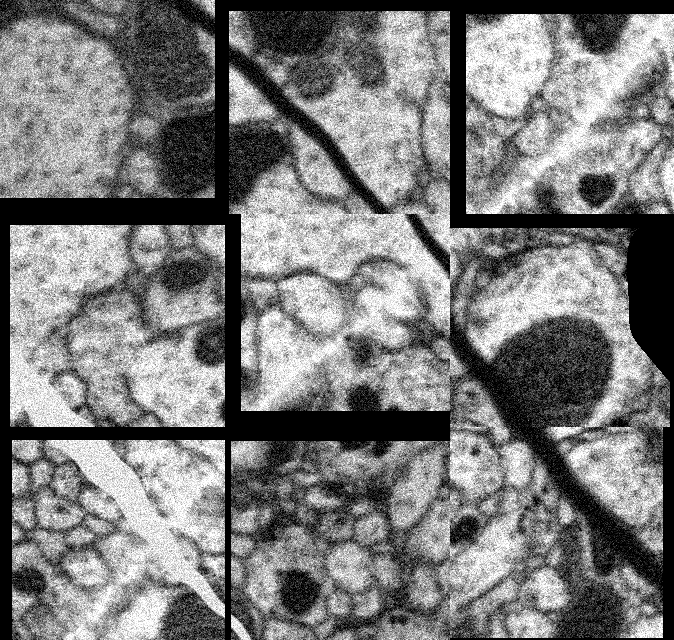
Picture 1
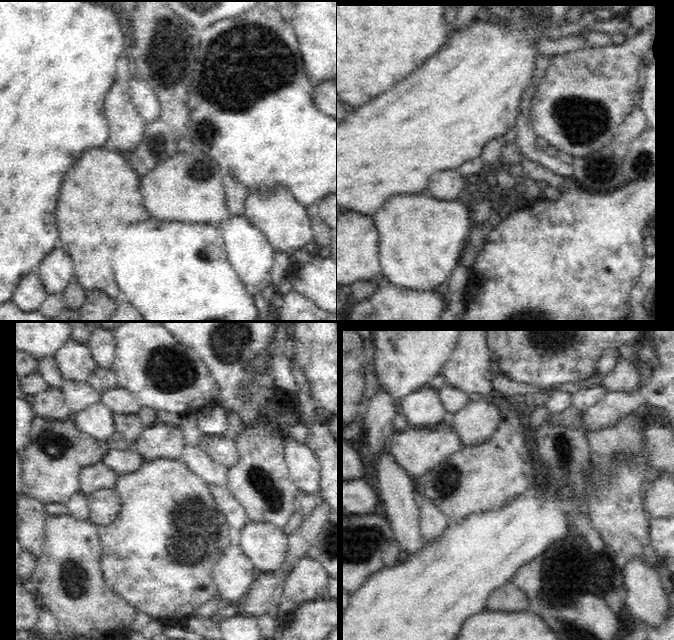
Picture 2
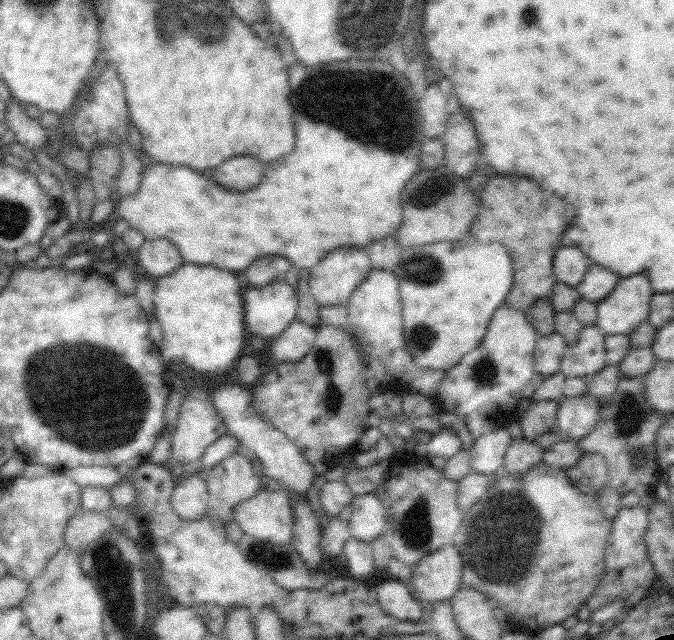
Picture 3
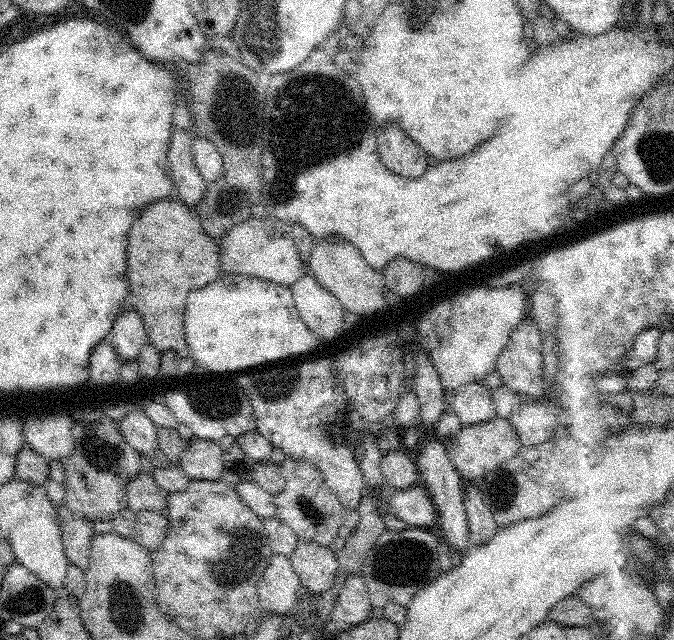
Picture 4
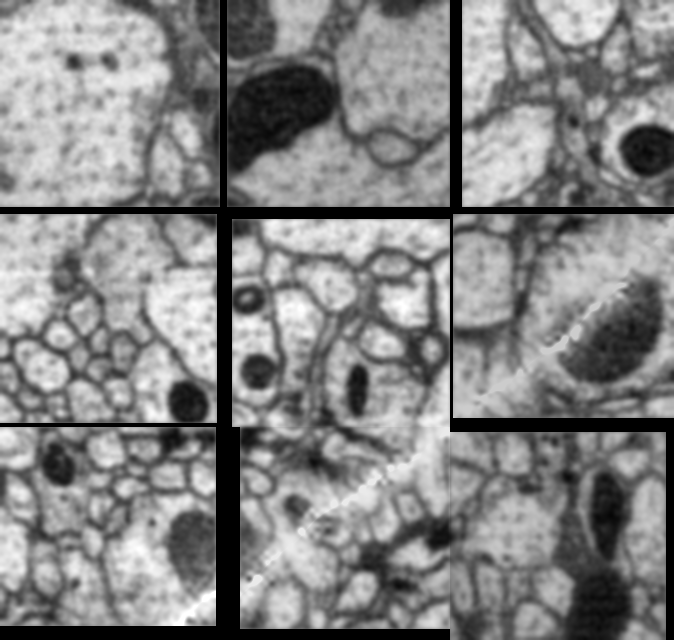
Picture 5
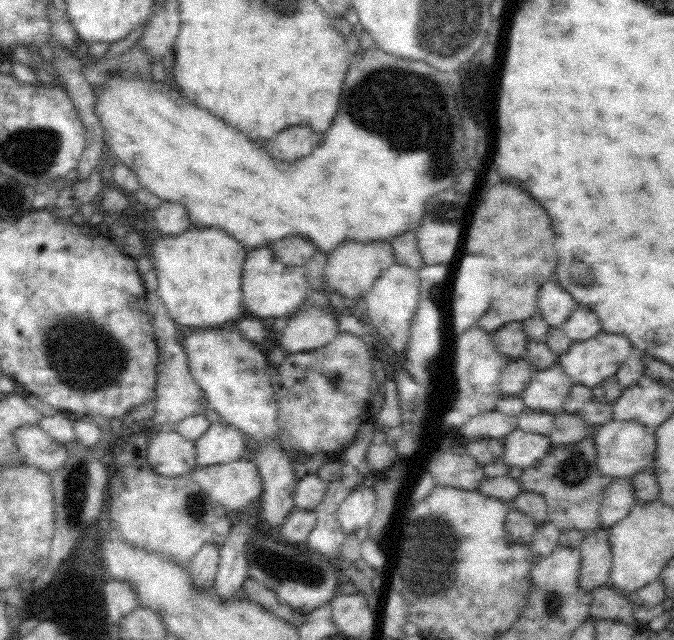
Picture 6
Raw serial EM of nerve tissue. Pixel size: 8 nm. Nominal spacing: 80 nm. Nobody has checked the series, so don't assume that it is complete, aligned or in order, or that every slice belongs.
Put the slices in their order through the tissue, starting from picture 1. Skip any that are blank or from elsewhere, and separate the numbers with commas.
1, 3, 5, 6, 2, 4

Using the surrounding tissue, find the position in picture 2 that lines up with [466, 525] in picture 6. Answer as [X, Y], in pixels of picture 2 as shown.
[152, 501]

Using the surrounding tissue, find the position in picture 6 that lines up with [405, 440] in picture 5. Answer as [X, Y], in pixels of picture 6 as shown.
[298, 448]

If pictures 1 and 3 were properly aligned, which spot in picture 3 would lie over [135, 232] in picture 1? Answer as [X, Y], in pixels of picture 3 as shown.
[471, 137]

